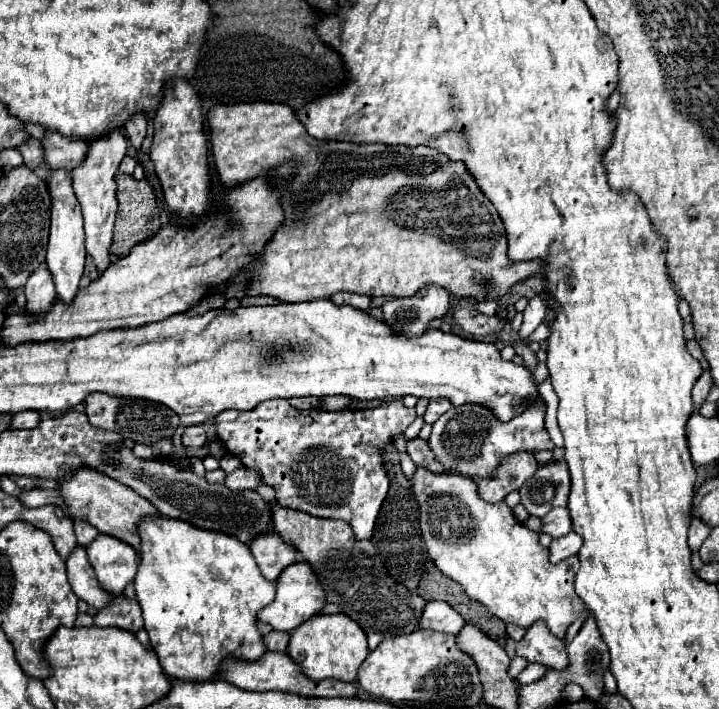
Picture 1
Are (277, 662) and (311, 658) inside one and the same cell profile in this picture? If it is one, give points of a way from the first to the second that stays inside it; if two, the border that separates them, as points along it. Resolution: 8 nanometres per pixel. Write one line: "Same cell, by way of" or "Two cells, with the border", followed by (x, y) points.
Two cells, with the border (287, 652), (290, 659), (296, 665), (299, 665), (303, 674), (309, 676), (310, 679), (339, 679), (340, 681), (350, 683), (355, 682)

